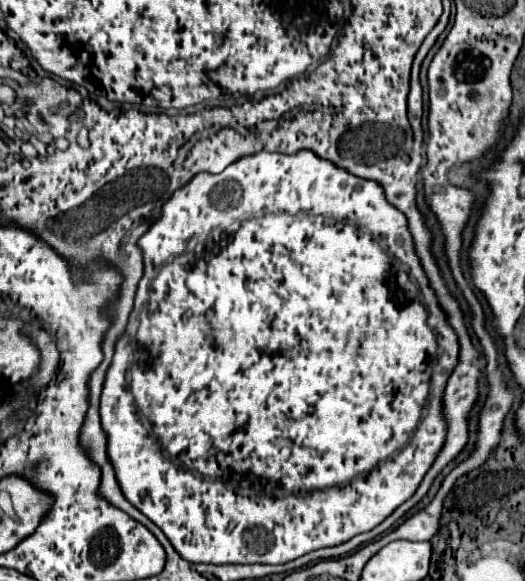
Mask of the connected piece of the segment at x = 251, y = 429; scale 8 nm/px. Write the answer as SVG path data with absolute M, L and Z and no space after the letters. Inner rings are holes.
M261 151L231 163L219 175L197 175L195 179L191 179L163 205L163 215L159 223L151 225L147 235L139 239L139 245L145 253L145 275L138 284L135 299L144 299L147 304L149 301L149 305L147 311L141 315L141 325L139 305L133 309L131 321L127 325L127 335L123 335L123 339L119 339L117 343L101 395L101 425L107 431L107 451L117 471L117 481L123 495L165 533L165 537L183 559L191 563L215 565L284 564L315 549L341 545L343 541L349 541L359 533L371 531L383 519L387 519L387 515L391 515L395 507L399 507L407 497L415 493L415 487L421 483L423 475L431 467L431 461L435 461L435 455L443 447L445 421L441 417L441 395L445 381L455 367L457 339L449 323L445 321L443 311L439 311L435 293L431 293L427 283L399 283L397 271L393 267L393 255L389 255L383 241L375 239L381 237L385 239L385 243L391 243L391 239L393 243L401 243L401 249L405 251L399 253L399 261L407 267L407 277L411 281L417 281L417 277L421 277L421 265L417 255L413 253L413 241L405 227L405 221L407 219L403 217L403 213L395 211L395 207L391 207L387 199L383 199L383 189L375 181L363 181L355 175L349 175L347 171L339 171L339 167L327 163L325 159L319 159L317 155L311 155L311 151L299 151L295 155ZM133 337L137 345L149 355L149 365L143 375L133 377L129 389L129 385L125 383L125 373L133 361ZM135 403L149 419L153 431L147 431L141 424Z

